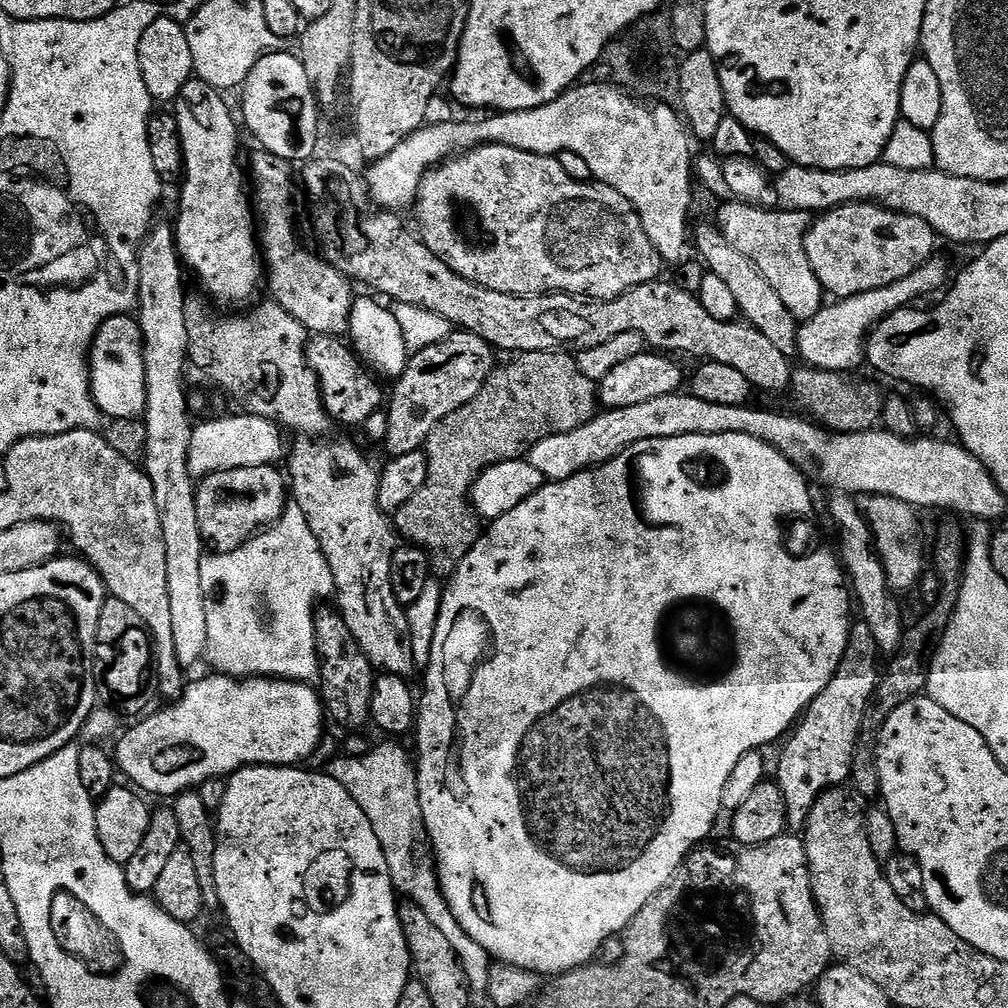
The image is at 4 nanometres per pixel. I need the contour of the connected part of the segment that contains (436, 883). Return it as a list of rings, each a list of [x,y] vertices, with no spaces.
[[[377,743],[372,749],[376,756],[380,756],[380,764],[384,764],[386,770],[386,787],[364,788],[368,796],[364,796],[364,807],[368,808],[366,818],[372,816],[380,828],[375,828],[374,834],[380,832],[378,842],[384,840],[382,854],[388,852],[388,869],[392,879],[392,887],[407,903],[418,906],[418,910],[426,913],[426,918],[434,922],[437,930],[450,941],[454,954],[462,968],[462,974],[466,976],[469,993],[473,997],[483,997],[488,991],[489,972],[493,966],[493,959],[488,951],[454,918],[450,906],[440,889],[440,879],[436,877],[436,866],[433,857],[429,855],[428,834],[424,831],[424,819],[422,818],[422,806],[418,794],[418,782],[416,781],[416,766],[413,757],[400,744]]]

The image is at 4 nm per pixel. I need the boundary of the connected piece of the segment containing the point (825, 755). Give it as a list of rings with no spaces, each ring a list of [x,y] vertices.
[[[862,622],[853,623],[848,630],[846,650],[842,654],[838,670],[830,678],[822,694],[818,694],[818,698],[811,700],[804,710],[802,719],[795,725],[794,731],[783,741],[784,749],[781,750],[780,761],[776,764],[774,782],[782,790],[782,798],[786,798],[788,828],[793,833],[803,833],[804,823],[810,818],[810,810],[814,802],[818,802],[822,793],[839,789],[849,783],[852,763],[856,757],[856,745],[860,743],[860,731],[864,729],[864,719],[868,713],[872,695],[876,692],[878,679],[876,656],[878,657],[878,649],[874,642],[874,634],[870,634],[870,626]]]

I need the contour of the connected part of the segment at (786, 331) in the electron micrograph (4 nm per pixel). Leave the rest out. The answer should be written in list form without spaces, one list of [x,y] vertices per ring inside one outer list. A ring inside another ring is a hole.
[[[715,223],[700,224],[697,228],[695,225],[694,248],[695,244],[695,255],[702,261],[705,269],[718,274],[718,278],[722,278],[722,282],[726,282],[726,286],[733,292],[734,299],[740,307],[740,316],[759,332],[766,334],[766,338],[770,338],[770,342],[774,342],[778,350],[791,353],[796,346],[798,322],[790,314],[790,310],[786,310],[786,302],[778,298],[774,286],[770,286],[766,278],[762,278],[758,266],[754,266],[754,262],[750,262],[746,254],[738,254],[738,250],[734,250],[734,246],[726,242],[726,238]]]

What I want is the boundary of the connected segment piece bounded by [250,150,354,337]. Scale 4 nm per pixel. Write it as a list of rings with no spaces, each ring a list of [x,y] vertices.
[[[256,150],[256,153],[252,156],[252,172],[250,168],[250,203],[254,209],[255,219],[258,221],[258,247],[262,253],[262,268],[266,273],[266,288],[268,284],[267,295],[275,300],[278,306],[282,306],[282,310],[286,310],[286,314],[298,318],[298,322],[302,322],[302,326],[308,333],[318,336],[343,337],[348,331],[348,323],[350,322],[351,306],[354,299],[354,292],[352,292],[354,284],[347,276],[343,276],[337,268],[326,263],[324,257],[313,251],[311,247],[309,247],[310,249],[304,248],[303,242],[300,241],[300,236],[296,233],[296,188],[298,192],[298,184],[297,181],[296,184],[292,181],[292,168],[294,168],[293,161],[287,160],[286,158],[278,158],[278,154],[270,154],[263,150]]]

